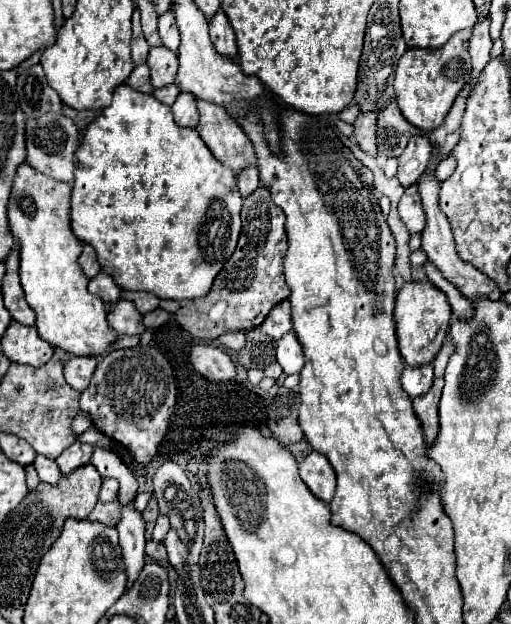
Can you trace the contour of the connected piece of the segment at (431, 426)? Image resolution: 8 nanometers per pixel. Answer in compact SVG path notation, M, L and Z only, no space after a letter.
M435 378L433 388L419 398L413 398L413 410L423 426L425 432L425 442L431 446L437 440L439 434L439 418L437 418L437 406L439 406L439 396L443 388L443 378Z

